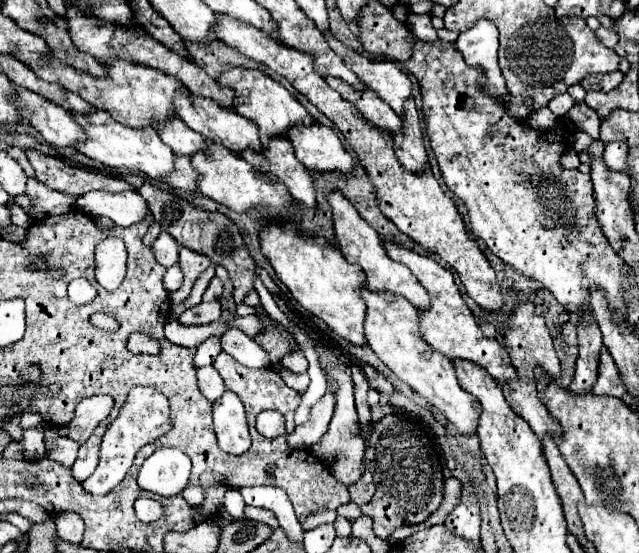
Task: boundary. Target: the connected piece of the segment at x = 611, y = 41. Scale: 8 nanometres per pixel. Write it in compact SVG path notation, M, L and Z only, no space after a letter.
M600 27L600 29L596 31L596 35L598 35L598 39L600 39L606 47L610 47L610 49L614 49L614 47L618 45L618 33L616 33L616 31L612 31L612 29Z

